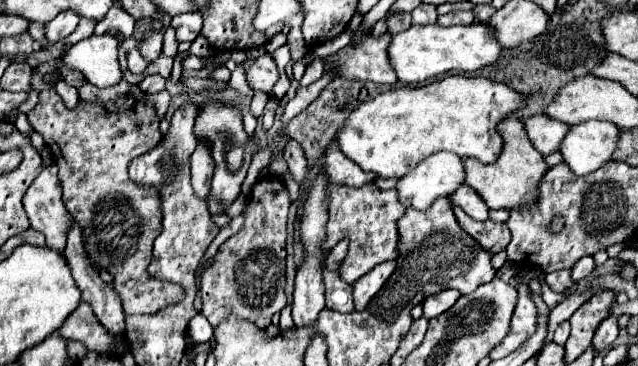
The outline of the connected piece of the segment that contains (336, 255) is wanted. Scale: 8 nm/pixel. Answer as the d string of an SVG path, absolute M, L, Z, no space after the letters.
M342 240L330 254L328 254L328 258L326 258L326 264L328 264L328 270L334 270L334 272L338 272L338 268L340 268L340 262L342 262L342 258L346 256L346 248L348 248L348 240Z

